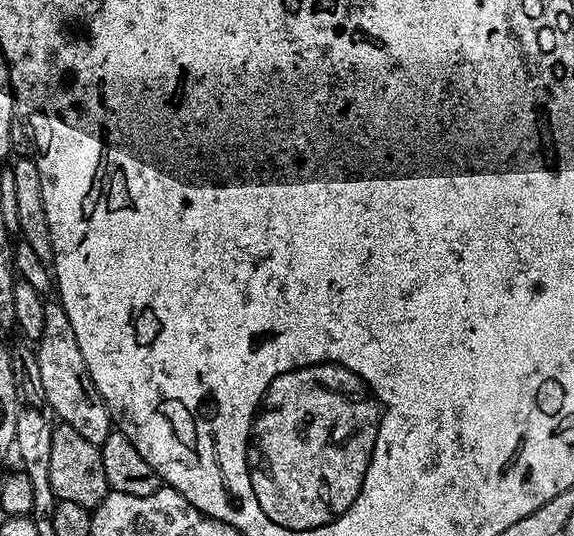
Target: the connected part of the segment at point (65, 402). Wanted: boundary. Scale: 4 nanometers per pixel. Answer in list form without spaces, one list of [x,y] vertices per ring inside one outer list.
[[[59,302],[45,303],[42,314],[42,334],[35,341],[34,351],[38,362],[38,374],[42,378],[42,387],[46,389],[46,402],[50,402],[52,415],[57,421],[70,426],[77,434],[82,434],[86,442],[99,446],[106,442],[108,435],[114,431],[112,415],[98,390],[94,386],[94,378],[90,378],[90,370],[86,370],[86,358],[82,358],[82,350],[78,346],[78,337],[74,335],[74,326],[70,326],[70,318]]]

